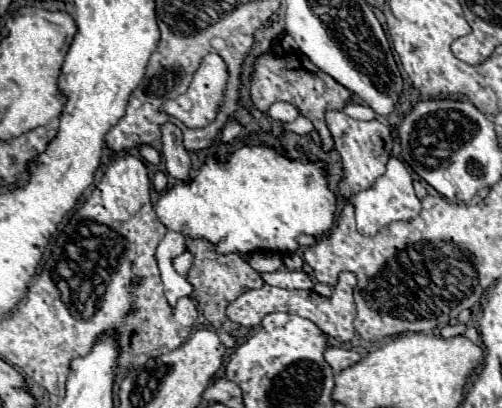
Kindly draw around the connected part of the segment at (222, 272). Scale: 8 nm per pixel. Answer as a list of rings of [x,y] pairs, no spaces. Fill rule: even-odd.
[[[186,238],[186,248],[194,254],[194,266],[188,272],[188,282],[194,286],[192,298],[198,300],[208,322],[224,332],[236,332],[240,326],[226,318],[226,306],[236,300],[242,292],[252,288],[262,288],[264,282],[260,274],[238,254],[216,254],[212,244],[202,238]]]

